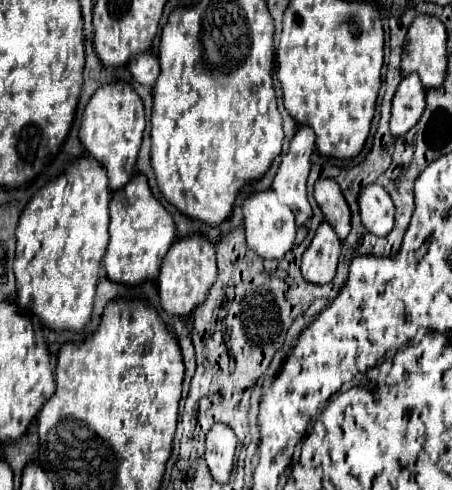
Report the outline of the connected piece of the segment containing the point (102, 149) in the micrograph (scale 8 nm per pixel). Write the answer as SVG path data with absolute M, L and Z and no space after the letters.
M115 82L101 86L85 106L85 114L79 128L79 140L85 152L95 158L109 176L109 188L123 188L131 176L135 176L135 160L145 130L145 112L139 94L127 82Z

